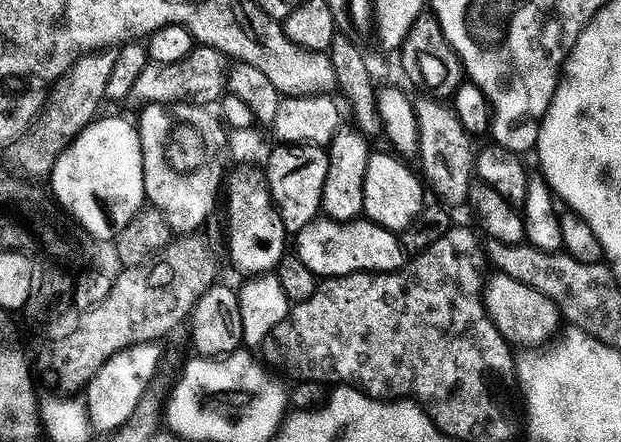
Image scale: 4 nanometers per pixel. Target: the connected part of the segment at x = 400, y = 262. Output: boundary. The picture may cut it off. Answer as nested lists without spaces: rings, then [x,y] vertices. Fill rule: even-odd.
[[[319,220],[302,230],[301,241],[306,241],[304,257],[310,263],[312,272],[319,279],[343,278],[349,274],[393,274],[390,266],[399,270],[406,269],[408,265],[408,251],[404,246],[398,250],[402,243],[401,237],[395,231],[386,230],[369,220],[355,220],[347,224]]]

